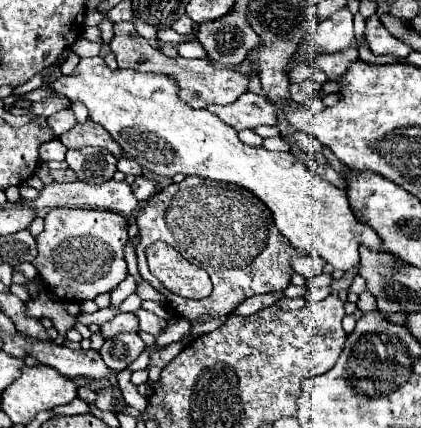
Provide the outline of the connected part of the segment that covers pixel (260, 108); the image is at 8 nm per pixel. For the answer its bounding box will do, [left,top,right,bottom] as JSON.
[206,92,276,130]

